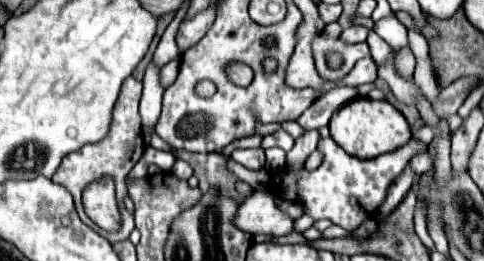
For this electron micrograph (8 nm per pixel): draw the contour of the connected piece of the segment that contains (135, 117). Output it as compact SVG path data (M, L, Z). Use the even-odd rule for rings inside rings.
M133 76L125 78L123 86L121 86L121 94L115 102L115 108L113 108L113 122L111 122L111 128L109 128L109 134L99 140L99 142L93 142L93 144L85 144L83 148L67 154L63 160L61 160L61 166L57 168L55 176L53 176L53 182L65 186L73 198L75 198L75 208L77 208L77 214L81 218L83 224L87 224L89 228L93 228L99 236L107 238L111 244L113 242L121 242L121 240L127 240L129 234L133 232L135 224L133 224L133 214L127 212L125 208L125 196L127 196L127 184L125 184L125 178L129 174L129 170L139 162L139 158L143 156L145 152L145 142L143 142L143 136L141 136L141 116L139 116L139 100L141 100L141 88L143 84L139 80L135 80ZM103 176L109 176L113 178L115 182L115 188L117 188L117 204L119 204L119 210L121 210L121 216L123 216L123 224L121 224L121 230L119 232L107 232L107 230L101 230L87 214L85 214L85 208L83 208L83 190L95 182L95 180L101 180Z

